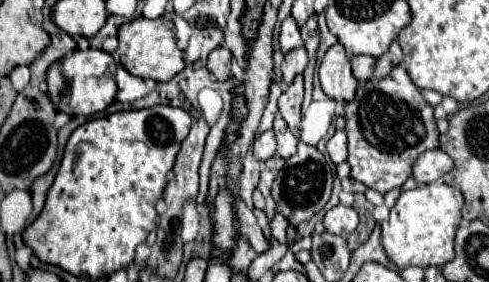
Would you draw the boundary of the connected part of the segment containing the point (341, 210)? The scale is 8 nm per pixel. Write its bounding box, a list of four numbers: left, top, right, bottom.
[325,205,359,237]

